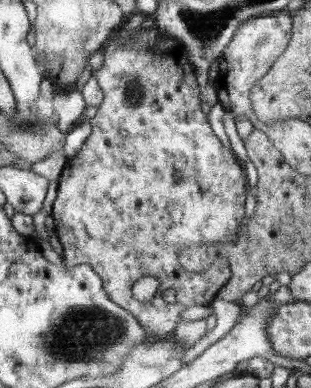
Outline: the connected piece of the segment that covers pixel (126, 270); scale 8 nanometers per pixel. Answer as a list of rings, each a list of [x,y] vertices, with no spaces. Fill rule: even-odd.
[[[114,36],[114,40],[110,40],[110,44],[106,44],[106,48],[102,50],[104,62],[102,62],[100,70],[96,70],[96,72],[92,70],[92,76],[96,78],[96,84],[102,90],[104,100],[102,100],[100,108],[96,110],[96,116],[90,120],[90,126],[92,126],[90,136],[86,138],[86,142],[78,150],[78,156],[66,160],[66,166],[62,168],[62,174],[58,178],[58,196],[52,204],[50,218],[54,220],[54,226],[56,226],[54,230],[56,230],[56,236],[62,244],[62,250],[64,250],[62,252],[62,264],[68,264],[68,268],[74,268],[74,266],[82,268],[84,264],[90,264],[90,268],[102,278],[102,286],[104,286],[108,298],[112,302],[116,302],[120,308],[132,312],[132,316],[136,316],[136,320],[146,328],[148,334],[152,334],[154,338],[162,338],[162,336],[170,336],[174,332],[174,328],[180,322],[180,314],[186,310],[186,308],[170,310],[172,304],[162,300],[162,292],[172,288],[172,290],[176,290],[176,300],[178,300],[178,290],[182,286],[188,288],[188,278],[184,278],[184,280],[178,278],[186,272],[182,272],[182,268],[176,264],[178,250],[182,250],[186,246],[160,246],[160,244],[188,244],[190,242],[190,244],[210,244],[212,246],[212,244],[222,244],[222,242],[234,242],[232,234],[236,232],[236,228],[244,216],[244,174],[242,174],[238,162],[234,160],[234,154],[220,144],[220,140],[212,134],[212,130],[206,122],[206,116],[200,112],[198,88],[196,88],[196,70],[192,66],[188,66],[188,62],[184,58],[186,50],[182,50],[180,44],[172,44],[172,46],[166,44],[164,50],[160,50],[162,40],[158,44],[148,46],[148,48],[130,48],[130,46],[120,46],[116,42],[118,42],[118,38]],[[160,104],[170,104],[168,106],[170,110],[160,110]],[[158,112],[164,112],[164,118],[154,118],[154,116],[158,116]],[[120,130],[124,130],[126,136],[120,136]],[[140,276],[156,276],[156,280],[160,282],[154,298],[148,302],[138,302],[136,298],[132,298],[132,294],[128,294],[128,292],[132,292],[132,286],[136,280],[140,280]]]

